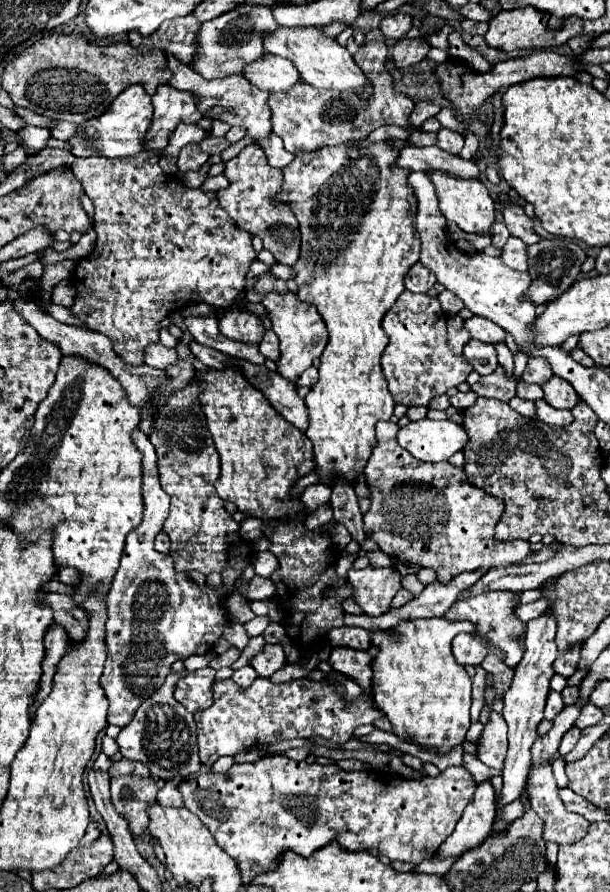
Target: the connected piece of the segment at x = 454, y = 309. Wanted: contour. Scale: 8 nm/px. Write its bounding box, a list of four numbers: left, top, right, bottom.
[438,291,464,315]

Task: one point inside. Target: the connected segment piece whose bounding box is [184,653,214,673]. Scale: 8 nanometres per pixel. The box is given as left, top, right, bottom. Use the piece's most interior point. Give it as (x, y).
(198, 661)

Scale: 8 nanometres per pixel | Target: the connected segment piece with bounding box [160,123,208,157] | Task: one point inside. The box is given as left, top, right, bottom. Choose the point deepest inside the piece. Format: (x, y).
(186, 134)

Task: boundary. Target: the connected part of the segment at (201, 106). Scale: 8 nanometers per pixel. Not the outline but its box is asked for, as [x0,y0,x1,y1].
[164,51,272,139]

